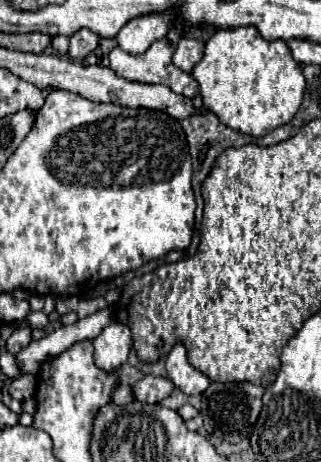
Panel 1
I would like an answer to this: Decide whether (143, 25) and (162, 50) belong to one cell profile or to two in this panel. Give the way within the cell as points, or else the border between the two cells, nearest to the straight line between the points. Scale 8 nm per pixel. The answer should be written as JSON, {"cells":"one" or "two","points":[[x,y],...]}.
{"cells":"two","points":[[118,46],[124,52],[128,52],[128,54],[138,55],[147,52],[154,42],[166,37]]}

